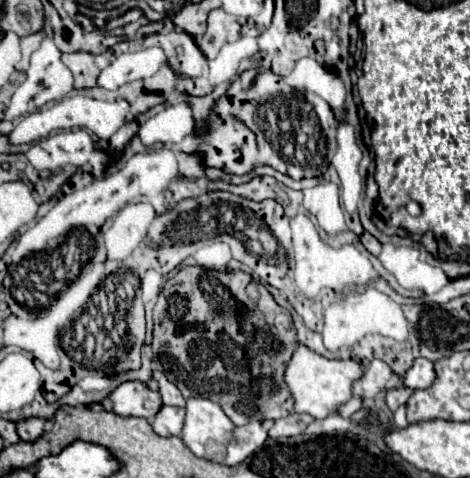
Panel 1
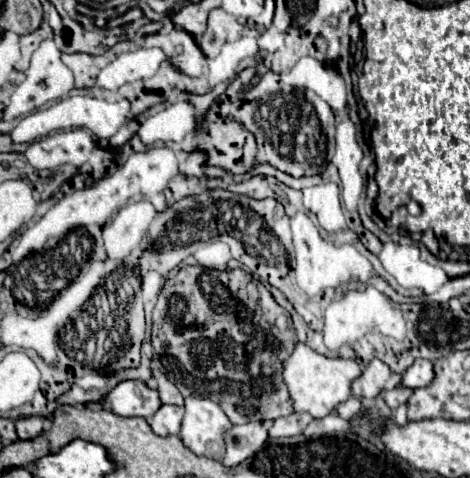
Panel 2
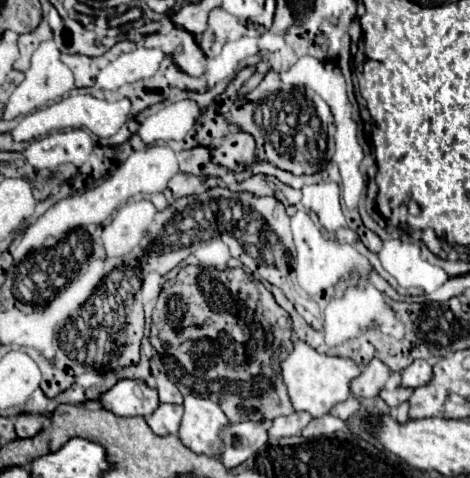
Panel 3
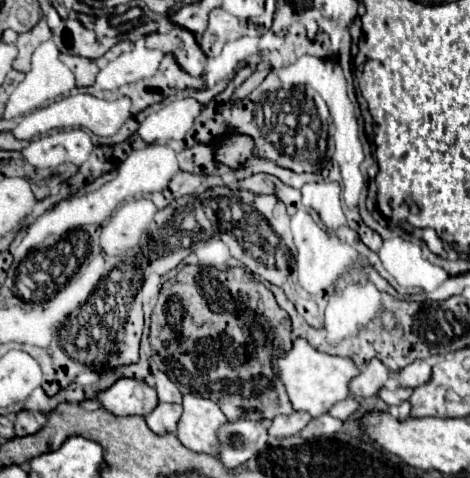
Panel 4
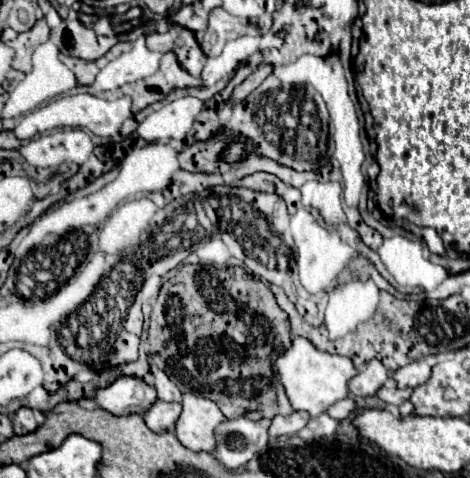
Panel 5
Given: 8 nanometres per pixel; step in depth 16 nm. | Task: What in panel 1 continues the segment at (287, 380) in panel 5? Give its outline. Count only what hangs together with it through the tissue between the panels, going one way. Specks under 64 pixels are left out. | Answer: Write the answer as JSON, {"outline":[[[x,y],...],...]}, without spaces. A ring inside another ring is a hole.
{"outline":[[[300,344],[286,366],[286,384],[296,400],[298,414],[310,414],[314,418],[326,418],[338,414],[338,408],[352,398],[352,384],[362,376],[360,364],[354,360],[328,360],[304,344]]]}

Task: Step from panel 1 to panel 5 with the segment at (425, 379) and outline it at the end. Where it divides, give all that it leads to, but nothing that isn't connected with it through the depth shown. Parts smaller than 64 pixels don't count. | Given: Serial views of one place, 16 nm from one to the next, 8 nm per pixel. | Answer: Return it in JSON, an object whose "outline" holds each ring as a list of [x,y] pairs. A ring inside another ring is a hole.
{"outline":[[[414,360],[412,364],[400,368],[398,372],[394,372],[394,378],[398,382],[398,388],[416,388],[420,384],[424,384],[430,378],[430,366],[426,360]]]}

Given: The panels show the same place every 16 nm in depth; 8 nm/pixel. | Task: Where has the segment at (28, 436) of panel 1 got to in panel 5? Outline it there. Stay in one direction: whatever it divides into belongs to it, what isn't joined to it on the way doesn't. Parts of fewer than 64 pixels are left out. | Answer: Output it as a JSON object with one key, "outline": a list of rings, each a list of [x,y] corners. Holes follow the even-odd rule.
{"outline":[[[20,408],[16,414],[14,414],[14,432],[18,436],[24,436],[28,432],[36,432],[36,428],[40,428],[40,424],[44,422],[44,416],[36,418],[36,414],[28,408]]]}

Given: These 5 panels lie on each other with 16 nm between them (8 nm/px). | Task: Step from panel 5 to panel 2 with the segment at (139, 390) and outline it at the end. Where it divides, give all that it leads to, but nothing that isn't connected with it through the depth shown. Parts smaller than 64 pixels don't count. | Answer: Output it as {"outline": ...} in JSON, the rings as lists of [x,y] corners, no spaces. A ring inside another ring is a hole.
{"outline":[[[128,380],[118,384],[106,400],[112,406],[112,412],[118,416],[142,416],[152,418],[156,410],[162,406],[156,390],[150,390],[140,380]]]}

